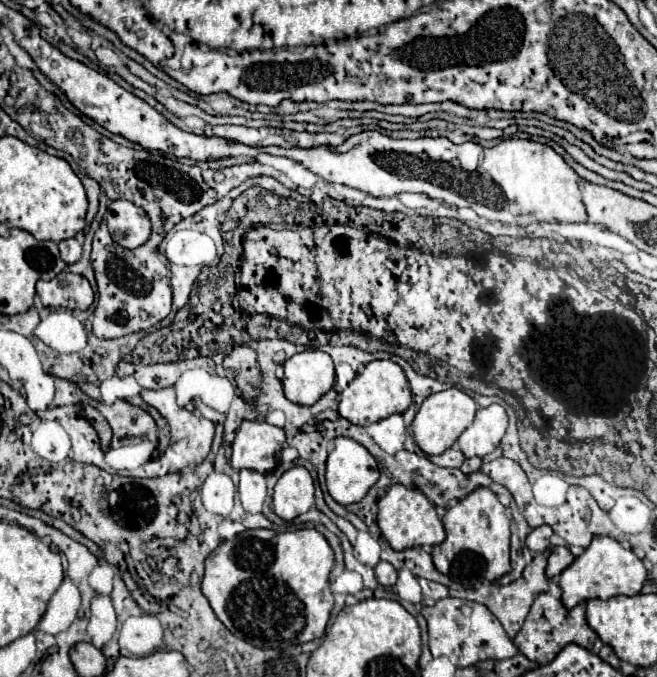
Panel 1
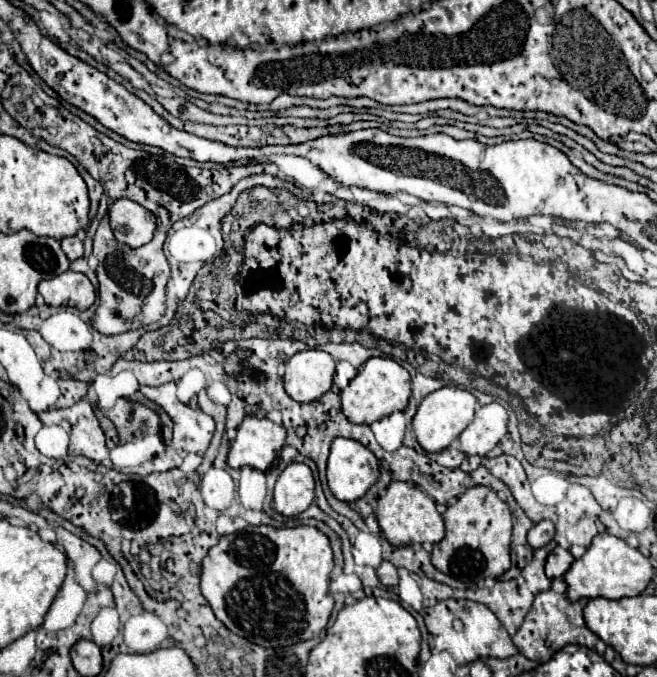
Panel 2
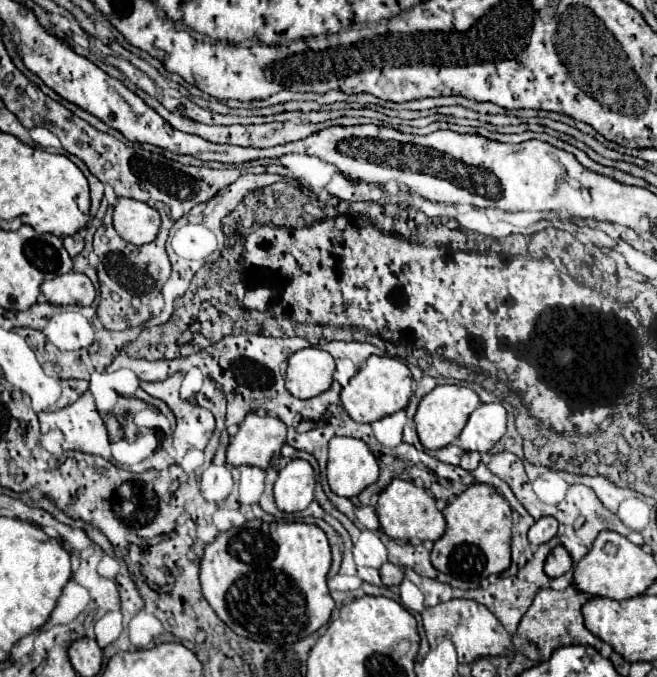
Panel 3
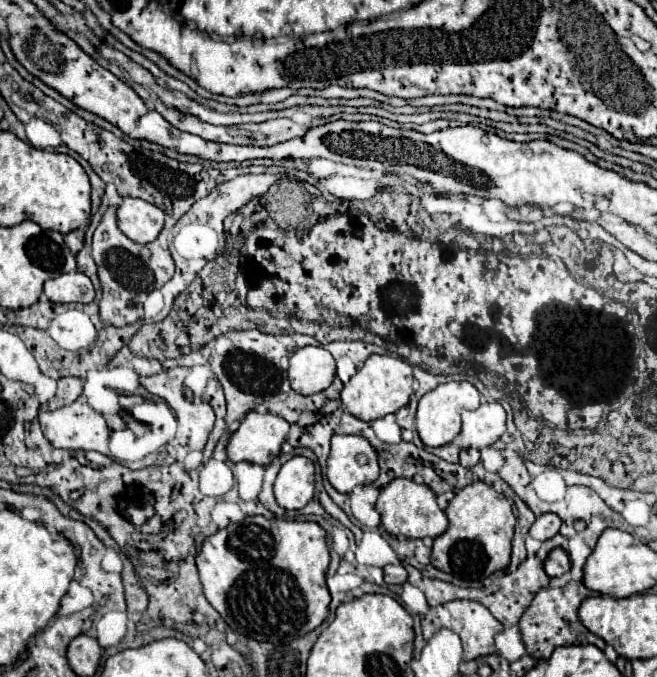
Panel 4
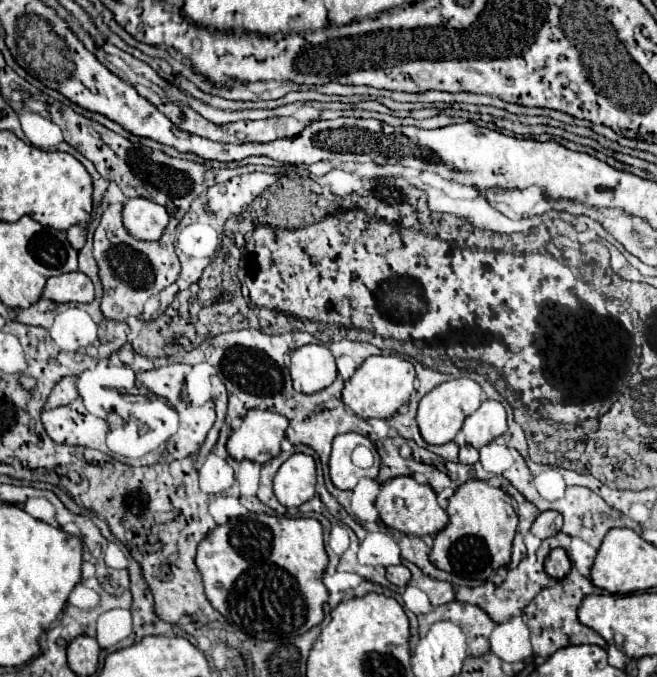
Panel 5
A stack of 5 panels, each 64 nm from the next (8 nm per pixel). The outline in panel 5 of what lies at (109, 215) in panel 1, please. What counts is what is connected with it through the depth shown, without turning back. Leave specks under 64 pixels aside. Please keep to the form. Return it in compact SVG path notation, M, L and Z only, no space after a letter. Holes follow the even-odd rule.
M128 198L122 214L126 230L140 240L160 240L170 220L168 210L148 198Z

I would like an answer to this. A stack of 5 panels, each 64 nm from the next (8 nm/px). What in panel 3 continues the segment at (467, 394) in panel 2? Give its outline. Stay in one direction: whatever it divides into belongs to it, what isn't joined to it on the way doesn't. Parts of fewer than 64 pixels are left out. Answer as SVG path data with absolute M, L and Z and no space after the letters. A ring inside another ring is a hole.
M442 384L442 386L436 386L430 394L426 394L420 400L418 412L414 416L416 432L420 434L418 438L424 444L424 448L438 450L454 442L462 432L468 416L478 408L478 404L480 404L478 394L470 386L462 386L462 384Z

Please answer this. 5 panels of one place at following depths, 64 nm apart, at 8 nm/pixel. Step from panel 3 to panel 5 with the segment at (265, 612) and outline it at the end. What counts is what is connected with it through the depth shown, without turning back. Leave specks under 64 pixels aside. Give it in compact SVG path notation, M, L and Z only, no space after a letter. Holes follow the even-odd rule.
M248 512L228 524L216 526L200 544L196 566L204 578L206 596L210 604L238 630L258 640L292 640L324 618L322 604L328 600L328 590L322 584L322 572L328 564L324 550L322 524L316 518L288 518L270 516L264 512ZM220 582L222 588L214 584Z

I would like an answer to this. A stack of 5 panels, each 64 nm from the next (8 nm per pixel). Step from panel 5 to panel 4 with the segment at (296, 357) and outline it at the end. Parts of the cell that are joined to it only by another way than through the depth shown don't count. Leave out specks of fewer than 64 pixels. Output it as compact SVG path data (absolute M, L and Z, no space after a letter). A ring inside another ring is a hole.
M304 346L290 356L288 378L292 390L310 396L326 390L336 376L336 362L322 346Z

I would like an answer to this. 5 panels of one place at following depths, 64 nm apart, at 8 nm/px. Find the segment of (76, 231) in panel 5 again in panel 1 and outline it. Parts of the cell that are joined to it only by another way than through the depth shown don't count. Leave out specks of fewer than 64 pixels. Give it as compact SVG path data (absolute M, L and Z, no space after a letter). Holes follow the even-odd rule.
M68 238L68 240L62 240L58 244L60 248L60 256L66 264L72 264L72 262L78 262L80 256L82 256L82 244L76 240L76 238Z

